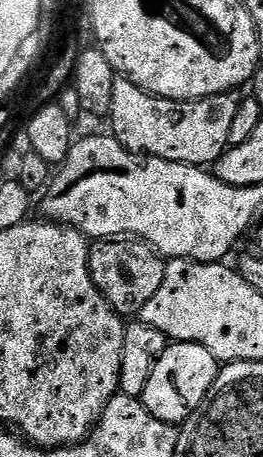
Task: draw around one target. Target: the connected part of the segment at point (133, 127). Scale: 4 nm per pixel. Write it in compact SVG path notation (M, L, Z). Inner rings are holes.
M119 75L113 83L110 132L133 154L211 167L231 145L229 131L233 128L233 119L240 103L240 98L235 96L234 92L230 92L202 97L199 101L170 101L146 93L128 77Z

